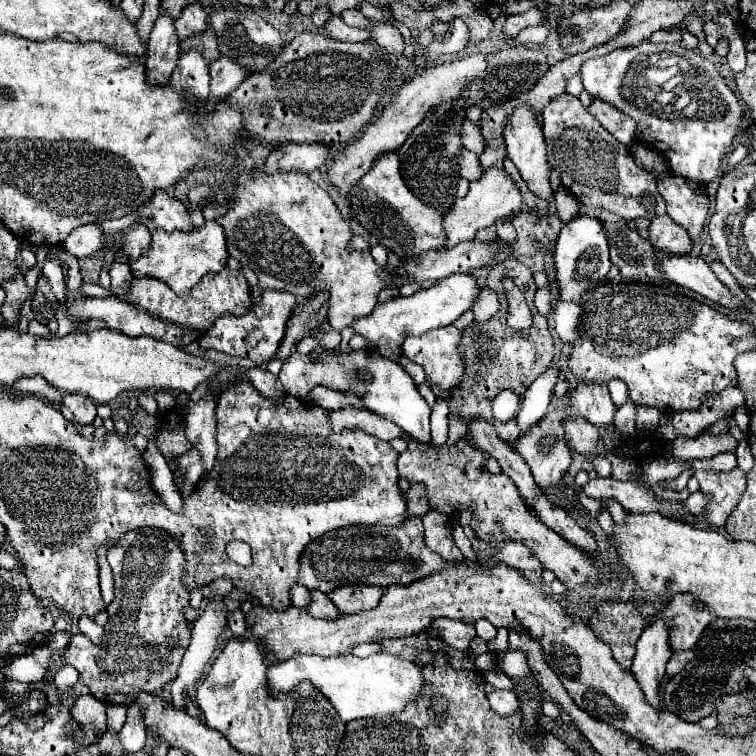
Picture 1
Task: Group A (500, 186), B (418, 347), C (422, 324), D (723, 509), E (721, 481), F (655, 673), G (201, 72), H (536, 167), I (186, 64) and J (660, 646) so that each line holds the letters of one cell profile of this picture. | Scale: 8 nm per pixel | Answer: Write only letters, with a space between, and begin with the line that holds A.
A
B
C
D E
F J
G I
H

